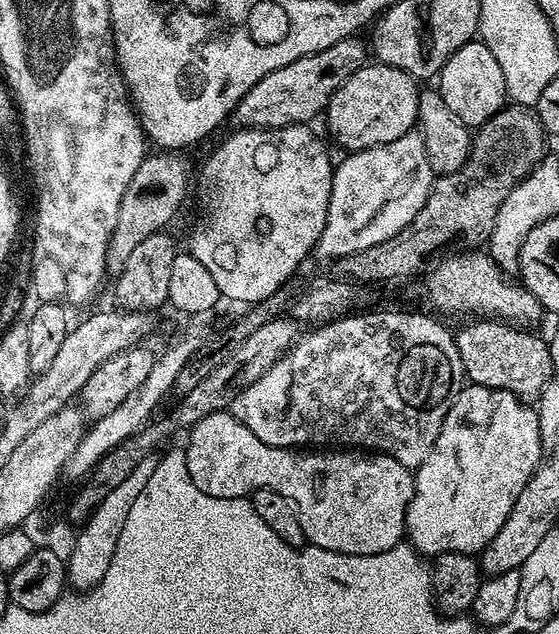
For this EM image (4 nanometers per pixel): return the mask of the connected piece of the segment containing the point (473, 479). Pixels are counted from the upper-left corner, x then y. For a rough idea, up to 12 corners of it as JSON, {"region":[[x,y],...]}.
{"region":[[464,387],[413,472],[416,552],[475,556],[541,458],[539,414]]}

